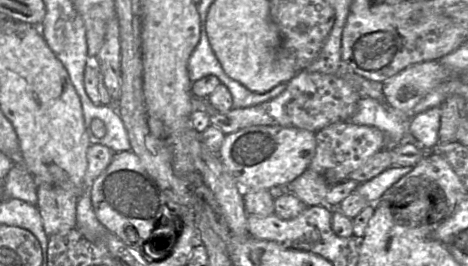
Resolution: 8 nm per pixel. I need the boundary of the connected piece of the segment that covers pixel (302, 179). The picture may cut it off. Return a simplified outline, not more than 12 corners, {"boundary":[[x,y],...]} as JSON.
{"boundary":[[309,167],[289,191],[306,207],[325,202],[326,179]]}

